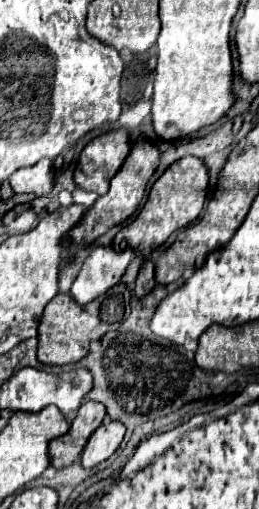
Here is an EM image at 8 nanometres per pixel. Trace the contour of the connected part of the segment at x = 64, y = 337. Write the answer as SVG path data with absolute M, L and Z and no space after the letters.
M57 294L43 310L43 316L39 318L37 360L47 366L67 366L67 364L77 364L83 356L87 356L91 340L99 340L105 332L111 330L111 326L101 322L99 318L101 302L103 302L103 296L93 300L87 306L79 306L77 302L71 302L71 296Z

